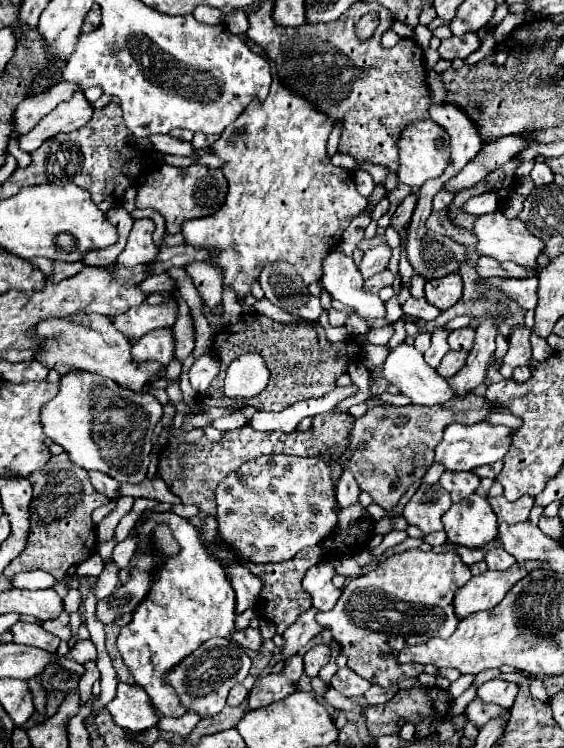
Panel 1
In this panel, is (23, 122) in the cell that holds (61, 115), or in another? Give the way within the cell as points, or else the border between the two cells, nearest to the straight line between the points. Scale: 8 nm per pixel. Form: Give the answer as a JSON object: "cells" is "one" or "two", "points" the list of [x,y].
{"cells":"two","points":[[19,135],[27,134],[46,114],[49,114],[56,106],[59,106],[60,102],[68,101],[72,97],[74,90],[77,90],[77,87]]}

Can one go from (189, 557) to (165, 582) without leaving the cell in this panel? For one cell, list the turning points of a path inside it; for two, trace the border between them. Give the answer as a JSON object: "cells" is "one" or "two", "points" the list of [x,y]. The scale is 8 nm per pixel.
{"cells":"one","points":[[183,578]]}

